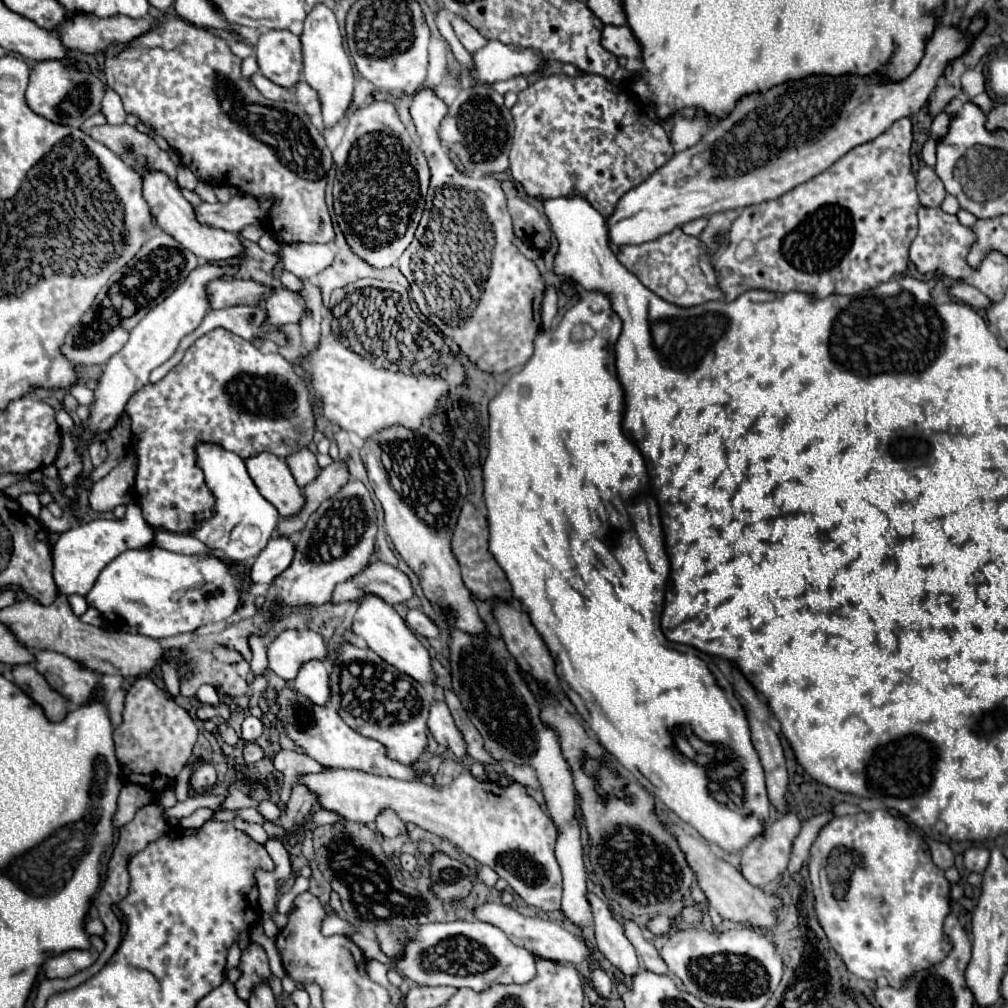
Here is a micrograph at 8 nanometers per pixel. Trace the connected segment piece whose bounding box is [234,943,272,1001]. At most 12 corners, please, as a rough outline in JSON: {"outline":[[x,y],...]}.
{"outline":[[258,943],[242,951],[234,989],[242,1001],[272,975]]}

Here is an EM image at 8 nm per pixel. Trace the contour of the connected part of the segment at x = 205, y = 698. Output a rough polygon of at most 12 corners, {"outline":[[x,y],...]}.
{"outline":[[202,685],[196,693],[201,704],[216,707],[220,697],[212,685]]}

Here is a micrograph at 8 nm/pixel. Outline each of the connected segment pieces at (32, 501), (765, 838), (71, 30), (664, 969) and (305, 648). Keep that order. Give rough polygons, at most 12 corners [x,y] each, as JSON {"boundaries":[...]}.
{"boundaries":[[[36,493],[20,495],[18,503],[38,519],[42,505]],[[782,815],[742,851],[752,885],[774,881],[788,865],[802,823]],[[80,13],[58,27],[68,49],[86,55],[150,31],[150,15],[100,19]],[[624,919],[626,935],[636,947],[644,969],[672,975],[634,921]],[[282,631],[268,669],[290,681],[302,661],[324,659],[314,631]]]}

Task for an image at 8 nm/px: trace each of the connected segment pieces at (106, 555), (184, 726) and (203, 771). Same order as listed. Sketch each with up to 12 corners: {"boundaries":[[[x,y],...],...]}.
{"boundaries":[[[140,505],[124,519],[96,519],[60,535],[54,581],[86,595],[126,549],[148,547],[154,529]],[[152,679],[114,729],[124,777],[176,779],[198,727]],[[212,763],[194,767],[190,785],[196,791],[216,783],[216,769]]]}

